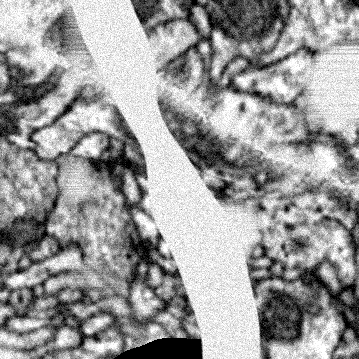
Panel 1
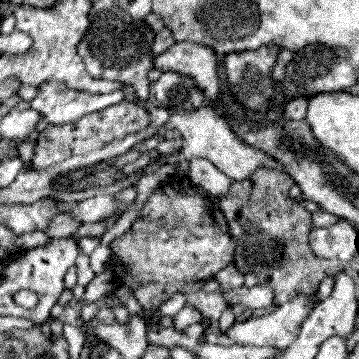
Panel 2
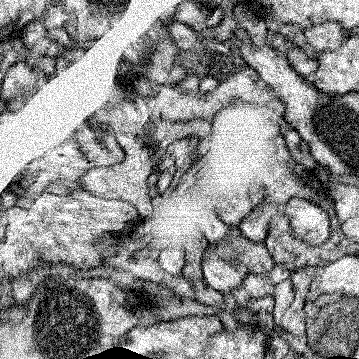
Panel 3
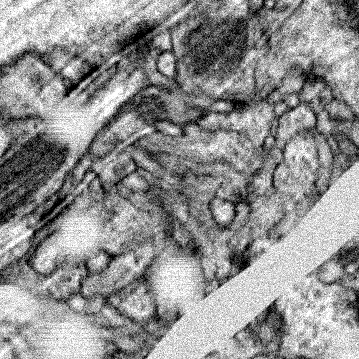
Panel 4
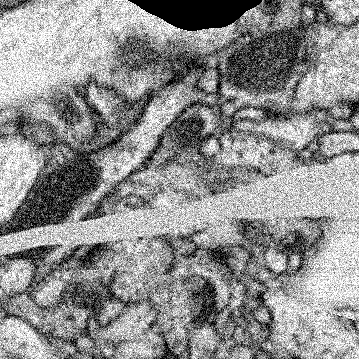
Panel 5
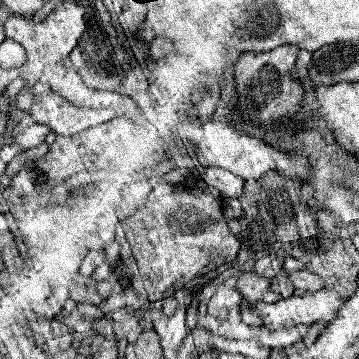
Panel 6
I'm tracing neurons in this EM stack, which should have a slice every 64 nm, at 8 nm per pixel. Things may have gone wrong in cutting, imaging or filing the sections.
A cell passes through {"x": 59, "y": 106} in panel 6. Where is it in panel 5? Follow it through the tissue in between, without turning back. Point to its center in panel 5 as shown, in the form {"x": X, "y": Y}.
{"x": 294, "y": 133}

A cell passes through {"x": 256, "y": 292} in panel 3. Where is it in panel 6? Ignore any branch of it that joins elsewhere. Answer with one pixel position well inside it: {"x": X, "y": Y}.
{"x": 225, "y": 299}

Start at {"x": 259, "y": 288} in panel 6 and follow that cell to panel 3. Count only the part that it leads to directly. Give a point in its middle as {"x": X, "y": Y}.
{"x": 221, "y": 275}

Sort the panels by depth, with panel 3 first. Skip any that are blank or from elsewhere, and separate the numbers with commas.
3, 4, 5, 1, 2, 6

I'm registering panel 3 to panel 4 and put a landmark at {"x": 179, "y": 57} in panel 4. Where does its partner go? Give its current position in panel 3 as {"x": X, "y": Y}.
{"x": 165, "y": 23}

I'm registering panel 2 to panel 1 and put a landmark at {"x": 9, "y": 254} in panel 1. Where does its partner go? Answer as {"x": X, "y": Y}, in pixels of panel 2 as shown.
{"x": 264, "y": 270}

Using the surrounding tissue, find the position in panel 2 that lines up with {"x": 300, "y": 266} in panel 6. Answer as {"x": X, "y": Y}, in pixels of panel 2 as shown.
{"x": 261, "y": 282}

